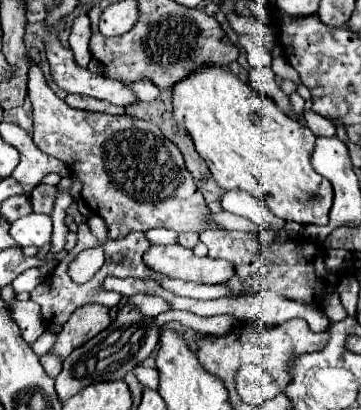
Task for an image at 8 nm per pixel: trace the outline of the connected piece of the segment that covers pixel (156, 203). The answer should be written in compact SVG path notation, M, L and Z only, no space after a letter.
M36 64L30 66L28 98L34 106L34 144L44 154L62 160L82 180L82 200L106 222L108 240L136 230L170 228L200 234L218 226L208 220L210 210L190 172L186 172L180 150L156 124L130 116L74 110L50 90Z

